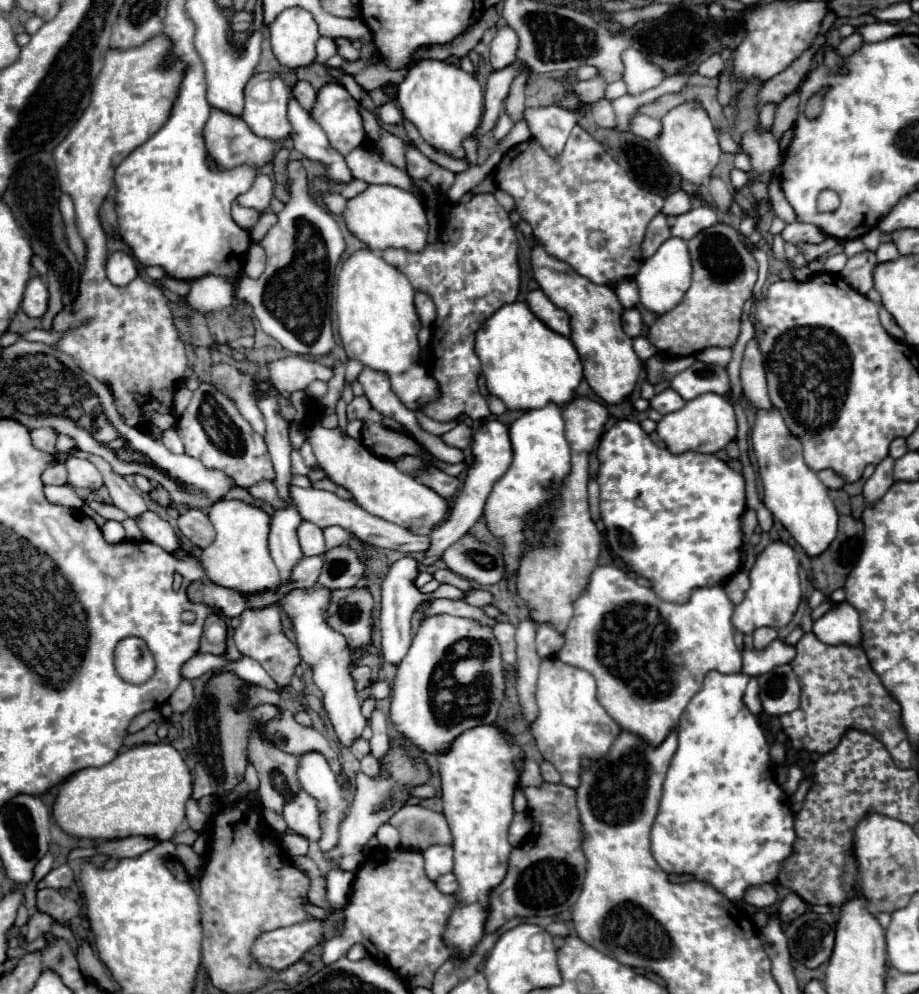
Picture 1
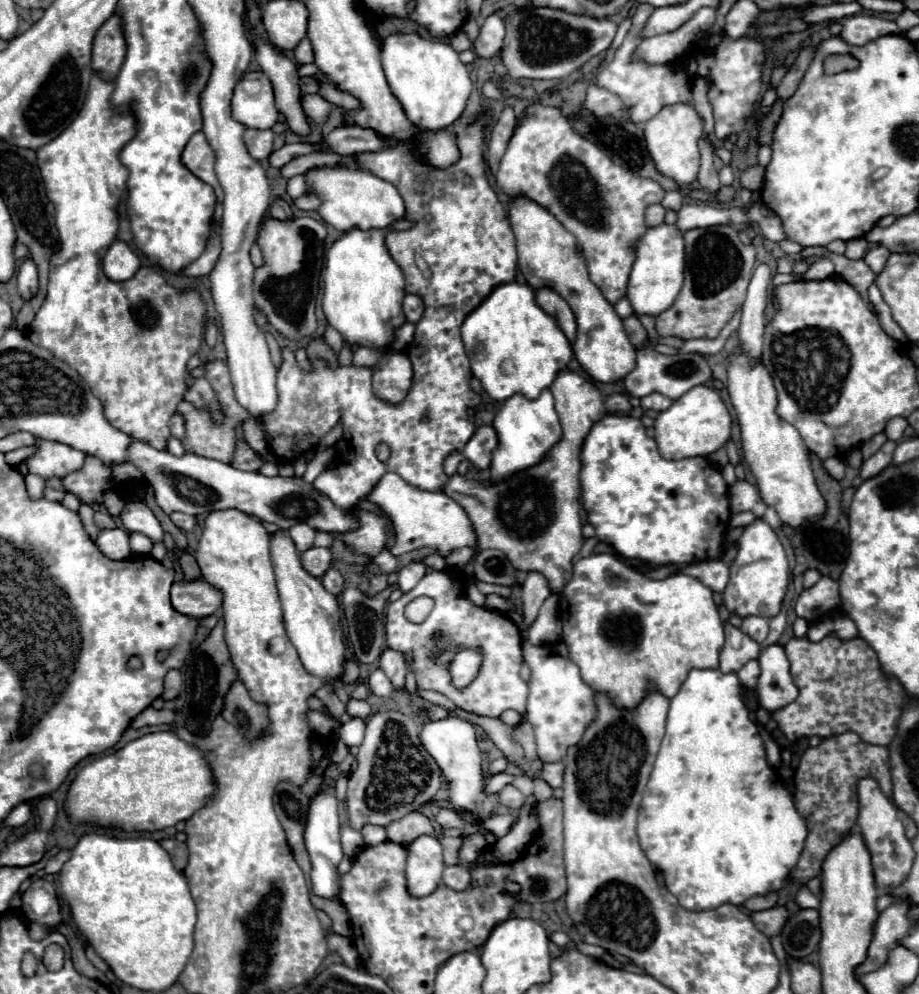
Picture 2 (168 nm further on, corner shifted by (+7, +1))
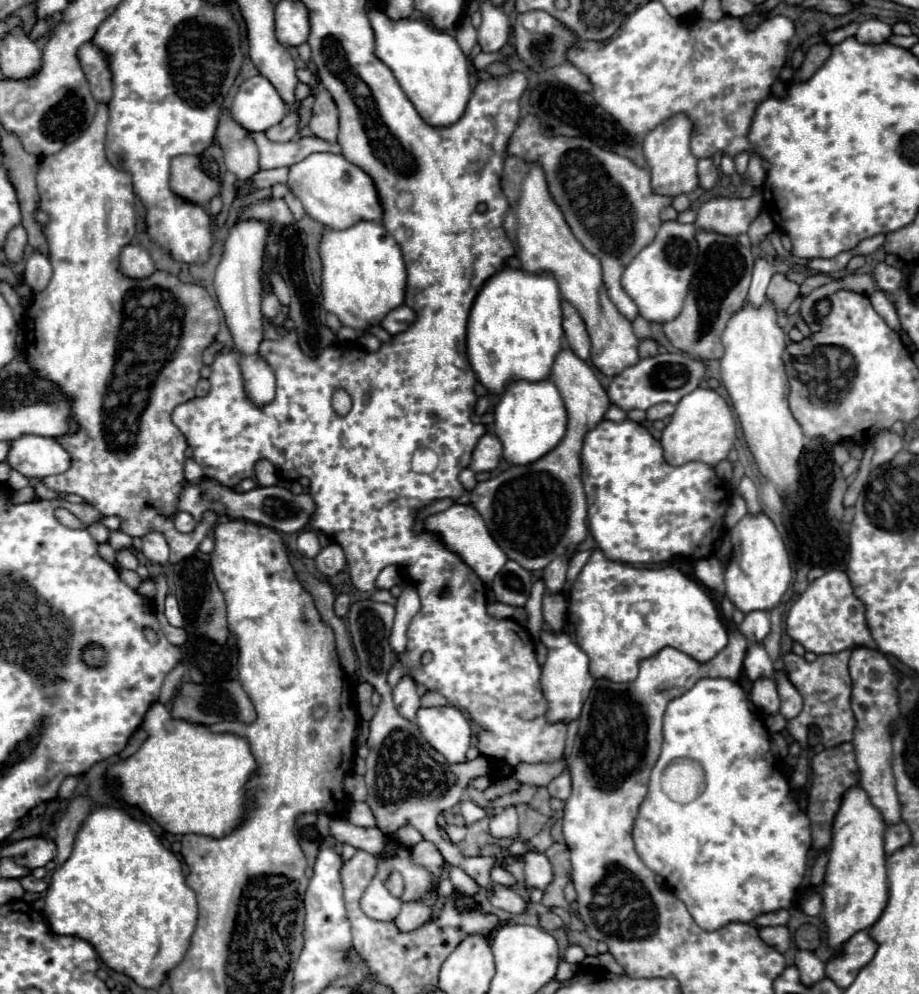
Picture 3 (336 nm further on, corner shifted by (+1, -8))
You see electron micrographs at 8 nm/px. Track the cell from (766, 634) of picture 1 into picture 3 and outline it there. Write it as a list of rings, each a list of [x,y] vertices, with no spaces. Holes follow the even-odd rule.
[[[753,611],[745,615],[745,621],[739,625],[739,631],[747,637],[747,641],[753,643],[761,643],[769,633],[771,633],[771,625],[769,625],[769,615],[765,611]]]

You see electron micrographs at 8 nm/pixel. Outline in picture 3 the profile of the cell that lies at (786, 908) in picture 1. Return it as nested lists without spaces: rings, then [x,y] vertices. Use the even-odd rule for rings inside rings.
[[[777,925],[777,927],[763,927],[759,929],[759,935],[761,939],[771,945],[773,949],[777,949],[779,953],[785,953],[789,949],[789,943],[791,943],[791,935],[787,931],[787,927],[783,925]]]

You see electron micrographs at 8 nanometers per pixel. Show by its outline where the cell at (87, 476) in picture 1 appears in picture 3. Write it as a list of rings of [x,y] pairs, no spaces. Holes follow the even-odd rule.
[[[35,435],[11,441],[7,461],[15,471],[29,479],[59,475],[71,467],[71,455],[55,439]]]

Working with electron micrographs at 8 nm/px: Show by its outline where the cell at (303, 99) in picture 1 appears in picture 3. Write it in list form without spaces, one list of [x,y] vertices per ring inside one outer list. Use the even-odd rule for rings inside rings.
[[[321,87],[315,95],[315,107],[313,107],[313,117],[311,117],[309,129],[317,137],[333,143],[333,141],[337,141],[337,127],[339,127],[339,119],[337,119],[335,101],[327,93],[327,89]]]

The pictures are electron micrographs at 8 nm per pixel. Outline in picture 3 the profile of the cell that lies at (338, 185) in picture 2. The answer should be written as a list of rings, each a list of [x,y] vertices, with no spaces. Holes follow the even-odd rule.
[[[313,153],[313,155],[305,157],[301,163],[291,165],[287,187],[295,193],[297,199],[301,199],[307,215],[311,215],[315,221],[319,221],[321,225],[325,225],[329,229],[349,229],[351,225],[355,225],[355,221],[381,221],[381,217],[383,217],[383,205],[381,205],[373,179],[363,169],[349,163],[343,155]]]

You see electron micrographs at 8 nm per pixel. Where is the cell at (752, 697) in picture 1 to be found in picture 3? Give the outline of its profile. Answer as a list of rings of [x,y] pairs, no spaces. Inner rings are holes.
[[[755,643],[749,647],[747,657],[745,657],[745,675],[751,681],[769,679],[773,675],[773,661],[769,659],[769,655],[761,643]]]

